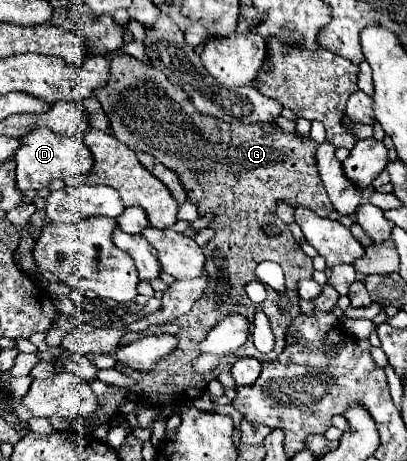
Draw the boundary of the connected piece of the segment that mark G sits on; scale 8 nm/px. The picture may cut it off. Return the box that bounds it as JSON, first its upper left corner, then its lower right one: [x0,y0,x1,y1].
[95,53,333,405]

